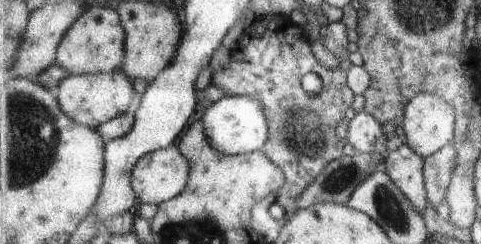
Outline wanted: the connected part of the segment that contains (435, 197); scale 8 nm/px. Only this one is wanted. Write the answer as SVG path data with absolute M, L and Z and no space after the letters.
M454 143L425 160L425 178L429 201L437 208L447 203L450 186L458 165Z

